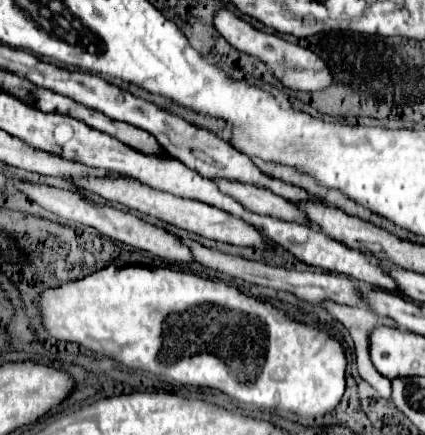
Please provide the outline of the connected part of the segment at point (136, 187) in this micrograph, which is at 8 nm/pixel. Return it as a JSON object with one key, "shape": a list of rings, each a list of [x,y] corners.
{"shape":[[[79,176],[79,180],[71,180],[77,188],[83,188],[83,190],[89,190],[109,202],[119,202],[131,210],[139,210],[141,214],[149,214],[149,216],[155,216],[167,224],[173,224],[181,230],[187,230],[187,232],[195,232],[195,234],[201,234],[205,238],[211,238],[211,240],[219,240],[219,242],[229,242],[229,244],[235,244],[235,246],[251,246],[251,248],[263,248],[263,236],[259,234],[257,228],[253,228],[251,224],[215,208],[215,206],[209,206],[205,202],[199,202],[199,200],[189,200],[189,198],[179,198],[179,196],[173,196],[173,194],[167,194],[167,192],[159,192],[159,190],[153,190],[151,186],[135,180],[135,178],[127,178],[127,176],[103,176],[103,178],[95,178],[95,176]]]}

